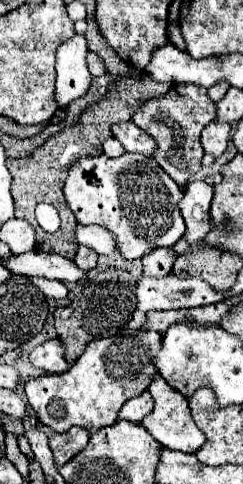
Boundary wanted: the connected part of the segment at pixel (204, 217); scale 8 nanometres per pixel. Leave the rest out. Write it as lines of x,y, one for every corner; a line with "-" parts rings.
193,181
185,189
185,197
179,201
181,215
185,219
187,243
199,243
211,231
209,207
213,199
213,187
205,181

